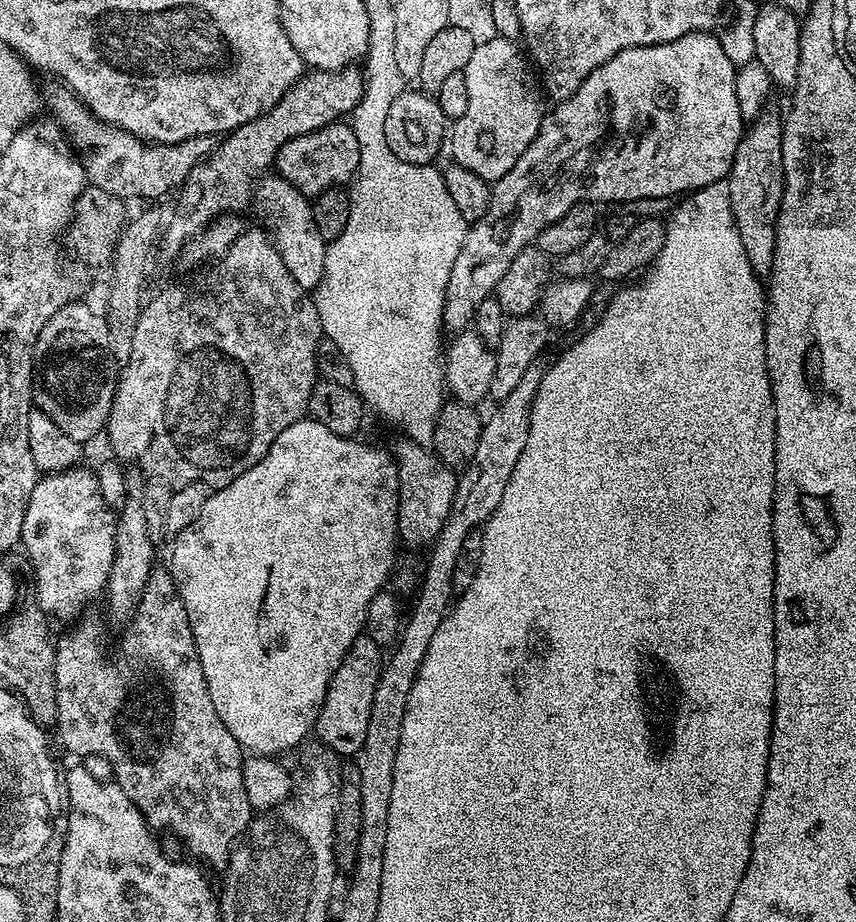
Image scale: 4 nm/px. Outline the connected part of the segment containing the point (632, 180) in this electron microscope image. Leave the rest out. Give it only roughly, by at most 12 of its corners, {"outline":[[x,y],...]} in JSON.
{"outline":[[711,31],[627,48],[491,185],[444,328],[579,200],[725,179],[746,129]]}

